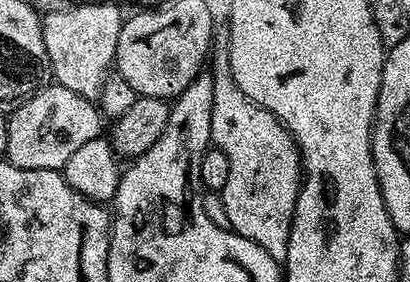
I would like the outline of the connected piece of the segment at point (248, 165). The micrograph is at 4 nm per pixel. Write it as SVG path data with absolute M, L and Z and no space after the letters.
M222 25L215 30L212 44L212 63L214 67L214 96L212 97L212 133L213 146L228 157L228 181L220 193L224 201L224 213L228 213L229 230L240 237L248 237L268 257L272 257L279 265L285 264L288 253L288 237L290 227L294 224L294 206L298 200L298 188L304 178L302 160L298 147L294 144L294 136L290 130L268 109L256 105L236 85L230 72L230 28Z

